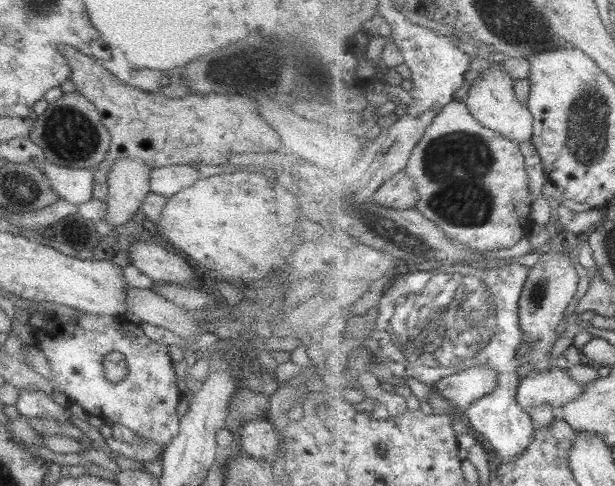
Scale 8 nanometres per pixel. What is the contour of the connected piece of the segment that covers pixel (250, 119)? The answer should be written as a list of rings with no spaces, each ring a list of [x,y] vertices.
[[[57,45],[57,51],[65,58],[70,70],[70,80],[75,90],[82,94],[100,114],[101,124],[110,134],[110,148],[106,157],[98,168],[94,169],[92,198],[104,201],[108,186],[107,171],[117,157],[131,157],[141,159],[151,169],[167,165],[189,165],[197,168],[200,165],[211,166],[227,163],[228,156],[241,153],[255,152],[257,156],[263,150],[275,150],[281,146],[279,136],[268,127],[267,120],[257,116],[256,106],[259,102],[249,98],[248,95],[208,93],[189,93],[184,97],[169,98],[160,92],[145,92],[117,80],[99,61],[93,57],[85,56],[69,45]]]

